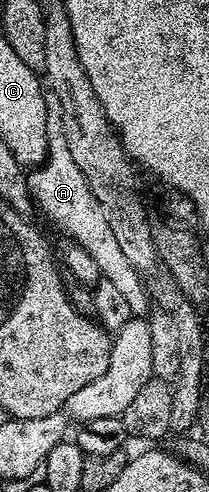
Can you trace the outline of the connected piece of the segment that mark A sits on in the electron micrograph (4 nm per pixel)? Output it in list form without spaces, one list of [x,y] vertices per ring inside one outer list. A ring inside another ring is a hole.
[[[45,89],[45,106],[47,107],[47,135],[49,136],[49,153],[42,165],[36,166],[28,174],[29,191],[38,210],[42,209],[59,228],[65,232],[68,240],[79,243],[83,251],[99,263],[102,278],[111,280],[119,287],[121,294],[130,304],[132,316],[142,319],[148,318],[151,313],[149,293],[145,283],[141,280],[135,267],[123,255],[119,242],[115,240],[115,231],[111,231],[111,223],[107,223],[107,215],[103,215],[103,207],[99,207],[99,199],[87,187],[87,179],[83,179],[83,171],[75,164],[71,155],[71,147],[67,144],[67,131],[63,127],[63,106],[59,103],[59,95],[55,91]],[[150,308],[150,309],[149,309]]]

